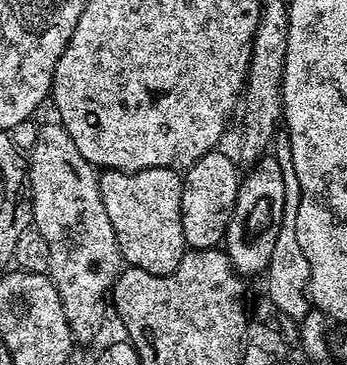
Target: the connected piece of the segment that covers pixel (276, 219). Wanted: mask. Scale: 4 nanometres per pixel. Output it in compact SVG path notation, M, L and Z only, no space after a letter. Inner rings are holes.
M274 156L261 157L242 175L237 192L237 204L229 220L227 235L222 240L229 260L240 274L262 275L266 271L273 256L271 242L277 242L284 209L285 183L281 167Z

